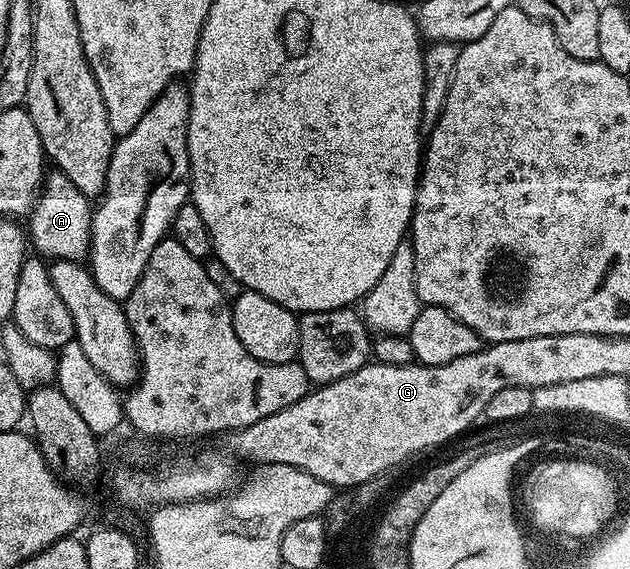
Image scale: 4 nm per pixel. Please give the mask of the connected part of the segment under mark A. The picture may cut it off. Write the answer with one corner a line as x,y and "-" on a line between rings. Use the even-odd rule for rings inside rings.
58,169
46,172
43,186
35,197
35,206
29,212
31,231
29,227
29,243
35,247
44,260
54,261
68,259
74,263
86,260
91,250
91,212
92,200
65,173

